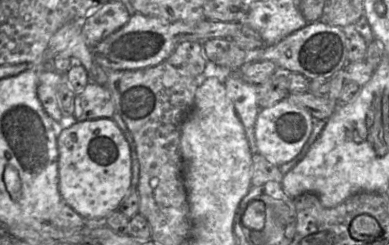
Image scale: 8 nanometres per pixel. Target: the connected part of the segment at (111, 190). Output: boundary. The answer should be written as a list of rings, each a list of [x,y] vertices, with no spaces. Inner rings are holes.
[[[112,119],[77,121],[59,133],[57,148],[58,187],[63,202],[87,223],[102,223],[118,210],[131,187],[131,152],[124,134]]]

